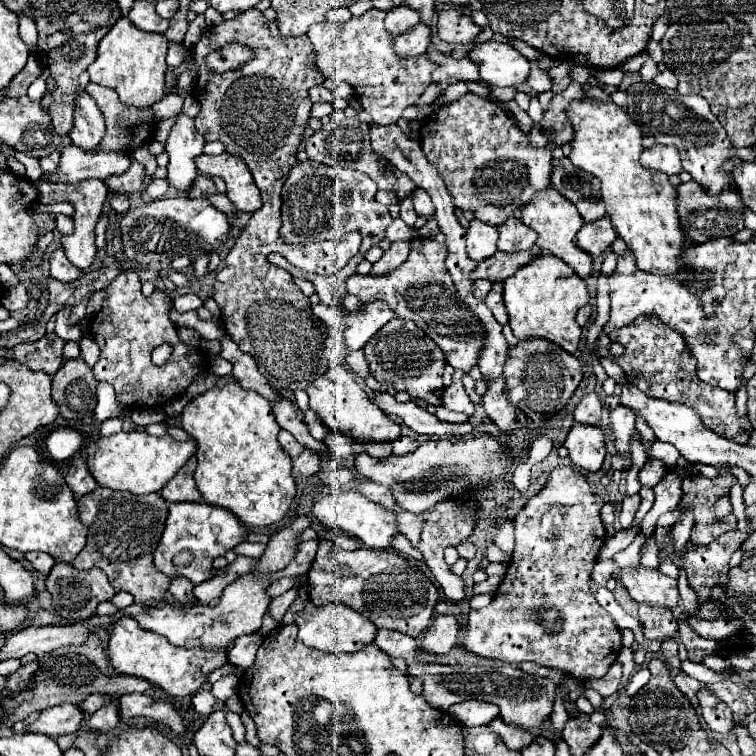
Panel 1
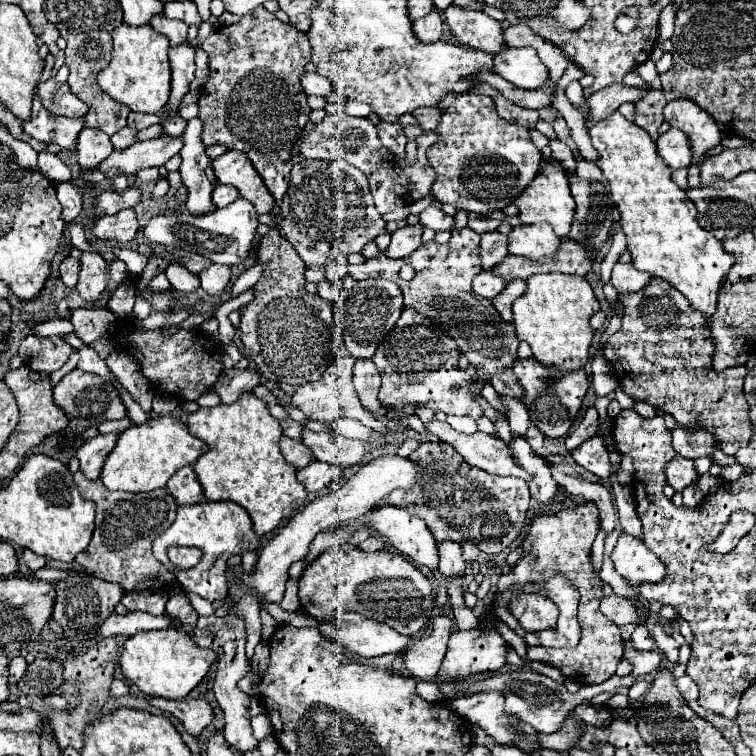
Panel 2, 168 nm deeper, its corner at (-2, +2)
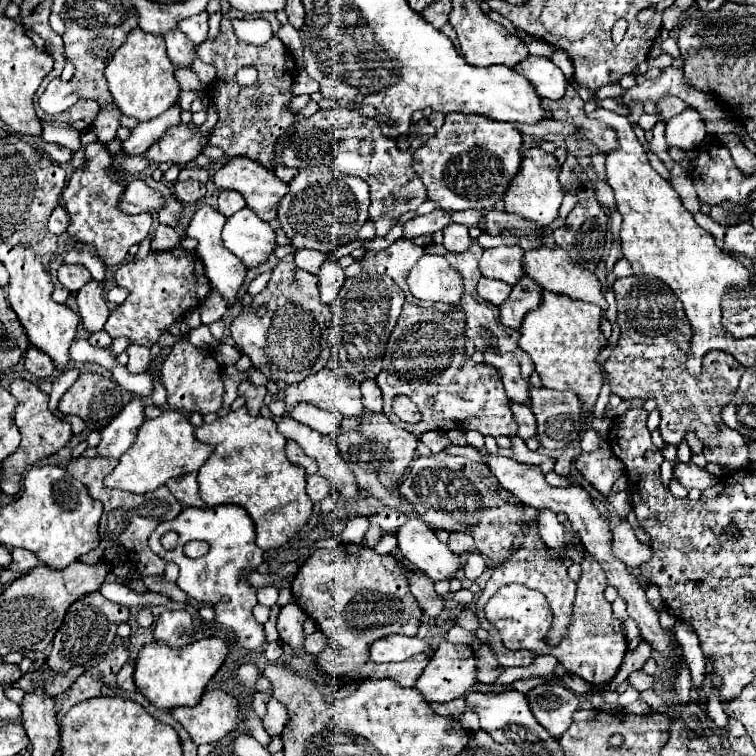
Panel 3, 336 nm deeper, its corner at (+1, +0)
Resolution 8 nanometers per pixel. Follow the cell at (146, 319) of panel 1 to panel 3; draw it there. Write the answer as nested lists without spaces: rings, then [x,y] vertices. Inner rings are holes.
[[[180,339],[172,347],[172,353],[168,355],[160,371],[160,381],[168,391],[168,405],[182,413],[192,413],[192,411],[200,411],[202,415],[216,413],[222,405],[222,395],[224,395],[224,383],[220,373],[222,367],[210,349],[206,349],[204,353],[204,349],[194,347],[188,339]]]

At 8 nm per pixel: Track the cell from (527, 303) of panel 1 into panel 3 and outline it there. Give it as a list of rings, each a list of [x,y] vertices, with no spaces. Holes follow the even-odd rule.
[[[542,291],[540,299],[542,299],[540,307],[528,311],[526,317],[522,319],[518,345],[534,361],[544,387],[556,391],[566,391],[566,389],[574,391],[578,393],[586,409],[592,409],[602,387],[602,377],[596,367],[596,357],[598,351],[608,343],[598,327],[602,309],[598,305],[580,299],[570,299],[568,295],[560,295],[552,291]]]

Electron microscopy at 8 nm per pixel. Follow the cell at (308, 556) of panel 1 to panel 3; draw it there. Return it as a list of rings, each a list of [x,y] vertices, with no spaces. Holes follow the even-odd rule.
[[[386,507],[386,515],[384,513],[376,513],[376,515],[368,517],[370,525],[378,525],[380,529],[390,531],[390,533],[394,533],[396,527],[400,527],[400,523],[404,523],[404,519],[406,519],[404,513],[400,513],[396,509],[390,509],[390,507]]]

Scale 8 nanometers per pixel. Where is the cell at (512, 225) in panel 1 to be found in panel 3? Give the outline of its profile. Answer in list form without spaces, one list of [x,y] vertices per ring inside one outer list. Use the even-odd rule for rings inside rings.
[[[542,243],[540,247],[532,247],[532,249],[524,251],[522,267],[524,267],[526,277],[530,277],[532,281],[536,281],[538,285],[542,285],[544,289],[548,289],[552,293],[562,293],[572,299],[582,299],[582,301],[606,307],[606,299],[602,295],[602,287],[600,287],[598,277],[592,271],[580,267],[580,263],[576,263],[574,259],[570,259],[570,255],[560,245]]]

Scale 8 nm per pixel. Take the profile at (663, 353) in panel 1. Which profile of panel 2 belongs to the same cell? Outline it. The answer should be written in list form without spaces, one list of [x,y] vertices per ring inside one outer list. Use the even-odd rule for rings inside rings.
[[[651,277],[651,281],[639,293],[619,293],[623,303],[623,327],[609,337],[607,343],[607,361],[613,365],[621,389],[633,397],[635,401],[651,403],[655,409],[671,413],[679,425],[691,425],[695,417],[699,417],[699,425],[707,429],[707,433],[715,433],[715,441],[725,455],[735,455],[739,447],[745,447],[751,439],[751,421],[747,411],[747,401],[743,395],[743,379],[741,383],[725,383],[717,373],[711,373],[711,353],[715,351],[711,341],[711,331],[705,325],[705,317],[695,311],[687,297],[683,297],[675,287],[659,277]]]

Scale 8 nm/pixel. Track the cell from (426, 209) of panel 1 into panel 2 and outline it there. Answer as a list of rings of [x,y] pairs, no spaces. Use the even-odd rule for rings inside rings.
[[[429,207],[421,213],[421,223],[433,231],[453,231],[455,229],[455,221],[453,217],[447,217],[441,209],[437,207]]]

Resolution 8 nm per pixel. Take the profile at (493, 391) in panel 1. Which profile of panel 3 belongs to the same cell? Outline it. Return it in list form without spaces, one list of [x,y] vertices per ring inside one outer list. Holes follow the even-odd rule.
[[[540,509],[538,511],[538,529],[540,529],[542,541],[548,547],[552,547],[556,551],[564,551],[564,545],[566,545],[564,525],[558,523],[554,511],[550,511],[550,509]]]

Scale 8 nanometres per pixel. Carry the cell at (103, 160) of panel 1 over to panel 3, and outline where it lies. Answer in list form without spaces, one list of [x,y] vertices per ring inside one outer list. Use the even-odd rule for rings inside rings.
[[[180,123],[178,127],[172,127],[172,131],[168,131],[168,135],[164,135],[164,139],[160,139],[156,145],[146,149],[142,157],[150,165],[174,161],[184,167],[196,159],[196,155],[200,153],[200,145],[202,143],[206,145],[206,141],[208,141],[208,137],[202,139],[198,135],[198,127],[194,127],[192,123],[188,123],[188,125]]]

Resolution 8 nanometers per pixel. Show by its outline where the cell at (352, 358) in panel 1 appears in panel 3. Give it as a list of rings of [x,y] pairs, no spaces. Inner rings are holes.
[[[364,379],[362,381],[362,405],[370,413],[380,413],[382,411],[382,393],[380,387],[376,385],[374,379]]]

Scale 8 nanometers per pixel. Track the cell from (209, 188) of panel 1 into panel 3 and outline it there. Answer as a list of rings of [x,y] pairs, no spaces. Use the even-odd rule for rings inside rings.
[[[222,191],[222,193],[218,195],[218,211],[220,211],[224,217],[234,215],[234,213],[240,211],[244,205],[246,205],[246,203],[244,203],[242,195],[236,193],[236,191]]]

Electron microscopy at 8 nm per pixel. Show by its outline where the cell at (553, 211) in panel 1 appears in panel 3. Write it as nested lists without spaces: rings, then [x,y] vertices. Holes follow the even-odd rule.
[[[538,147],[524,151],[524,163],[520,165],[520,175],[516,175],[516,179],[512,181],[512,187],[504,195],[506,211],[516,213],[528,221],[534,221],[538,227],[552,225],[558,219],[558,209],[564,199],[558,173],[560,173],[560,163],[554,155],[544,153]]]

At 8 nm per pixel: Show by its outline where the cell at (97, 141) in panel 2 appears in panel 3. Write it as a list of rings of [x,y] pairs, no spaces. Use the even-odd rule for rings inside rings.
[[[102,141],[88,143],[84,147],[84,153],[86,153],[86,163],[82,167],[74,169],[66,189],[62,193],[66,211],[72,219],[68,233],[72,237],[76,237],[76,241],[80,241],[80,243],[94,245],[98,251],[98,257],[106,265],[116,265],[126,257],[128,249],[134,243],[142,243],[142,239],[146,239],[152,217],[150,217],[150,213],[132,215],[116,209],[116,201],[120,199],[124,187],[118,185],[116,181],[112,181],[108,175],[108,165],[112,159],[110,159],[108,147]],[[86,177],[88,177],[88,187],[86,187]]]

